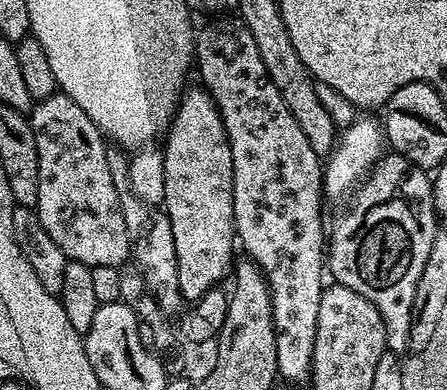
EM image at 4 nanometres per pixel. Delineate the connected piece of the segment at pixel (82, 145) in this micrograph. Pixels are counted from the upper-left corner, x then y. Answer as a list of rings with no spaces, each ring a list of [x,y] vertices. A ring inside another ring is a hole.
[[[59,92],[39,99],[30,111],[30,121],[38,146],[38,198],[34,209],[42,228],[69,262],[123,267],[133,251],[110,176],[104,135],[70,96]]]

